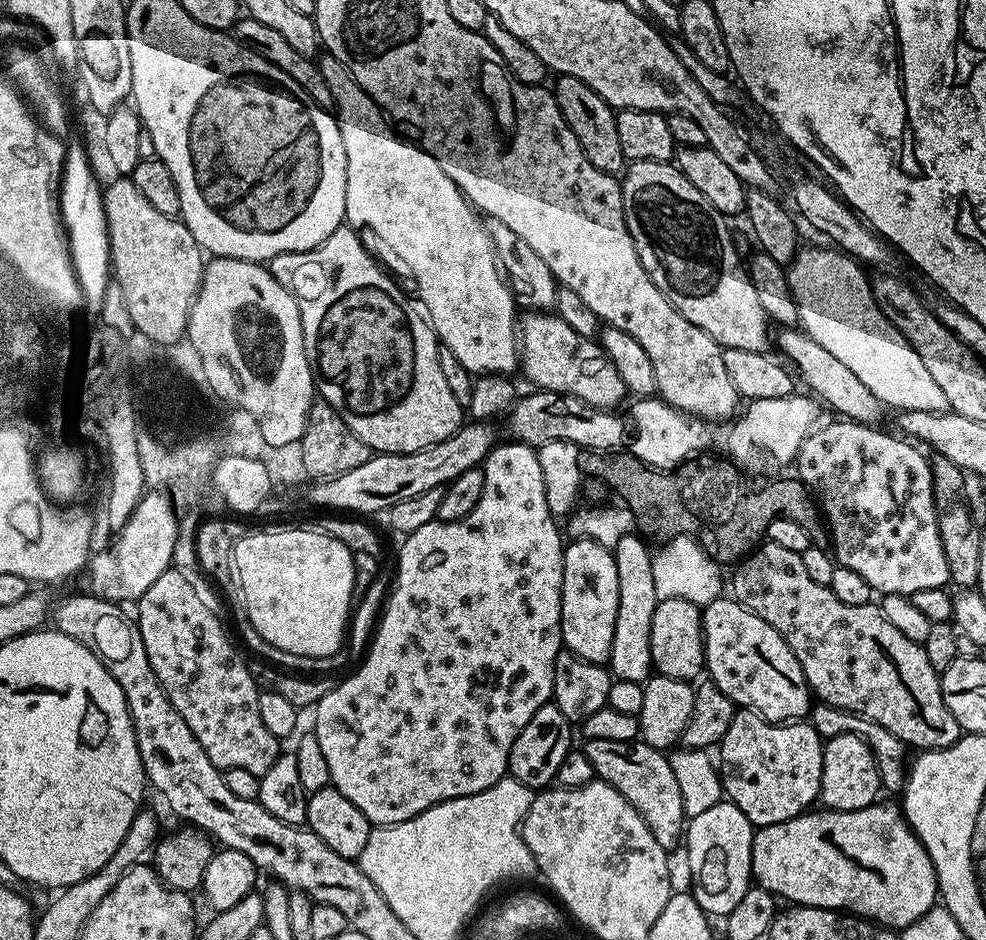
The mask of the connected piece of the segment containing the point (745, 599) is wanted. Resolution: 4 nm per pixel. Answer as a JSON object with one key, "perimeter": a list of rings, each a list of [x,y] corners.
{"perimeter":[[[761,543],[731,572],[731,599],[758,614],[758,618],[782,634],[786,646],[794,650],[794,658],[798,658],[798,666],[802,666],[802,674],[817,701],[852,712],[870,722],[878,722],[878,726],[886,726],[894,738],[902,738],[902,742],[912,750],[948,748],[960,739],[960,723],[950,710],[946,710],[940,689],[940,673],[930,666],[924,646],[910,642],[910,638],[903,636],[895,626],[890,626],[875,603],[846,606],[846,602],[838,602],[828,585],[810,582],[799,552],[786,550],[777,544]]]}

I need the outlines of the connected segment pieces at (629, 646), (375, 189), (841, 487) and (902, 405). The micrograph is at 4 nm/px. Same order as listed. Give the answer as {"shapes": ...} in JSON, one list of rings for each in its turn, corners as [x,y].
{"shapes":[[[[636,534],[624,536],[616,544],[614,555],[618,566],[618,618],[614,622],[614,646],[607,667],[617,680],[643,682],[653,675],[650,654],[650,622],[658,603],[654,590],[653,553]]],[[[330,54],[322,56],[319,57],[318,67],[326,86],[330,86],[332,108],[336,123],[340,126],[342,146],[346,146],[345,221],[357,230],[369,228],[412,271],[416,288],[420,291],[419,303],[439,343],[450,349],[454,358],[458,358],[458,362],[462,362],[468,372],[512,374],[508,372],[515,368],[517,371],[518,300],[502,275],[485,221],[478,215],[477,209],[468,203],[457,184],[448,177],[446,170],[438,166],[433,156],[394,131],[385,113],[368,97],[366,90],[358,86],[346,66],[342,66],[342,62]]],[[[840,418],[837,421],[837,424],[828,424],[825,428],[818,429],[817,432],[809,431],[800,444],[800,451],[797,452],[794,461],[795,475],[808,487],[822,513],[823,519],[826,521],[830,537],[830,552],[837,565],[846,570],[854,570],[854,574],[866,578],[866,582],[870,582],[873,593],[876,594],[886,596],[898,594],[899,596],[911,598],[918,590],[934,590],[935,588],[945,587],[950,579],[946,554],[943,553],[942,538],[939,537],[938,518],[936,517],[934,498],[932,497],[929,457],[925,453],[920,453],[919,450],[921,451],[921,449],[915,443],[909,442],[899,435],[896,435],[896,437],[890,436],[886,432],[879,432],[881,430],[879,427],[855,424],[853,420],[847,418]]],[[[832,246],[824,248],[801,247],[792,263],[787,265],[788,285],[792,291],[794,302],[798,306],[798,324],[802,331],[818,346],[823,346],[838,358],[889,409],[906,412],[946,412],[949,411],[946,394],[930,378],[926,366],[922,366],[922,358],[912,355],[910,342],[891,324],[876,305],[869,277],[864,277],[865,269],[850,256]]]]}

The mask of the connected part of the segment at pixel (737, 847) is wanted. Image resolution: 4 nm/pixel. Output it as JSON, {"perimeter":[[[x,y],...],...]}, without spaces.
{"perimeter":[[[724,798],[719,804],[710,806],[708,810],[698,814],[697,817],[689,819],[686,824],[686,848],[688,844],[688,872],[692,875],[690,891],[698,906],[708,913],[709,917],[726,918],[738,902],[742,902],[746,890],[753,887],[752,878],[752,834],[754,825],[748,821],[746,814],[738,810],[731,800]]]}

